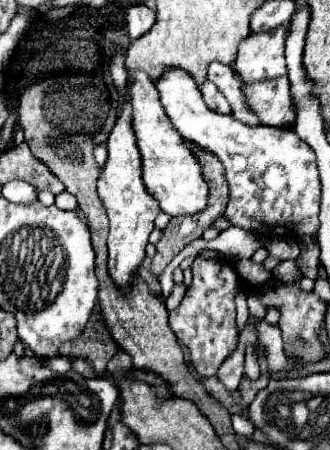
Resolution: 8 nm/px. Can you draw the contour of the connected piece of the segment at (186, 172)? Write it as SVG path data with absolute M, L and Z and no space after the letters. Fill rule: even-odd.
M116 49L112 63L110 63L114 85L118 87L122 101L132 103L132 117L134 117L134 131L138 139L138 149L142 153L142 179L150 195L160 203L160 209L172 217L176 215L194 215L200 213L208 205L210 185L202 175L202 165L194 149L188 145L188 141L178 133L176 127L172 127L172 121L168 119L166 111L162 109L158 89L154 83L142 75L136 73L134 83L128 83L128 75L124 69L124 51Z

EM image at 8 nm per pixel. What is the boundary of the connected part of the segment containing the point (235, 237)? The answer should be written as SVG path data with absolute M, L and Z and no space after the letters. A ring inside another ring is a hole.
M230 227L226 231L222 231L216 239L212 241L204 241L204 239L194 239L188 247L185 247L174 259L166 266L160 275L160 285L162 285L162 293L164 297L170 295L172 287L174 287L173 272L175 268L180 266L183 259L189 256L197 256L204 249L214 249L220 251L222 255L226 255L226 259L232 259L232 263L240 261L240 259L250 259L252 253L260 247L260 241L254 233L244 231L240 227Z

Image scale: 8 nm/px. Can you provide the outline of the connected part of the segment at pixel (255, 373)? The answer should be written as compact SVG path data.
M252 345L246 347L244 375L251 380L257 380L261 376L260 366L254 355L254 348Z

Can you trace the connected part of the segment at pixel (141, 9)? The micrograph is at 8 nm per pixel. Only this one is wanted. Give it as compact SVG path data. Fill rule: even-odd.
M138 5L138 7L130 7L128 15L126 15L126 25L128 25L128 35L130 39L140 39L140 35L144 35L146 31L150 31L150 27L156 23L156 11L148 9L146 5Z

